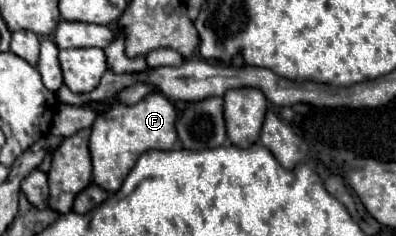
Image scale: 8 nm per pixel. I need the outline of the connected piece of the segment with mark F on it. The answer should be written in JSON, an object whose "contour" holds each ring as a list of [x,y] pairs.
{"contour":[[[149,93],[135,105],[115,105],[109,113],[101,115],[93,123],[93,133],[89,141],[91,161],[93,161],[93,183],[107,193],[119,191],[125,175],[137,161],[137,157],[149,149],[169,151],[175,147],[177,133],[175,133],[175,107],[171,101],[161,93]]]}

